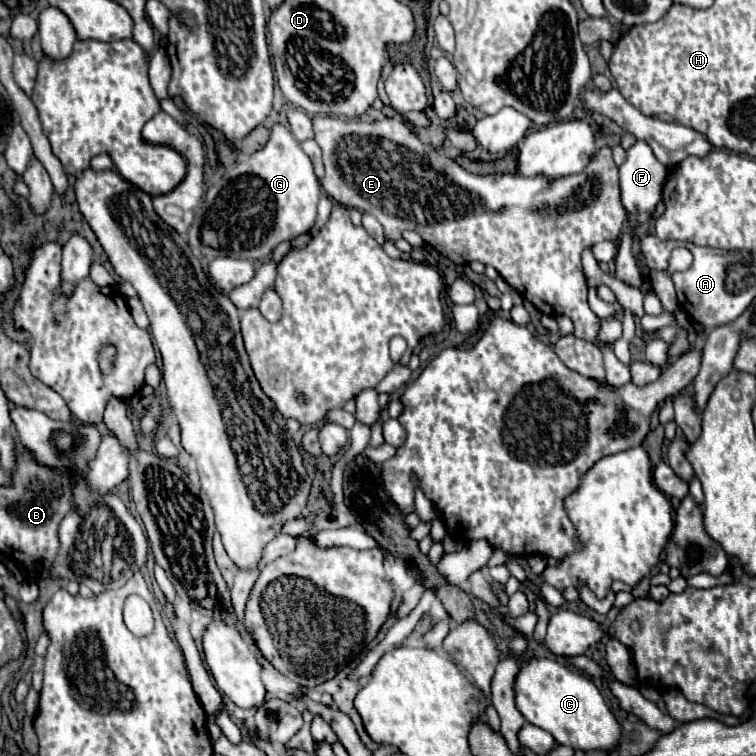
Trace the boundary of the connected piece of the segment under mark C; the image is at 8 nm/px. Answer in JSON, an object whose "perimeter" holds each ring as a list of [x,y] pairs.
{"perimeter":[[[533,658],[521,662],[515,680],[515,702],[527,722],[553,734],[557,744],[573,750],[613,750],[621,738],[621,724],[603,702],[597,686],[581,672],[551,658]]]}

